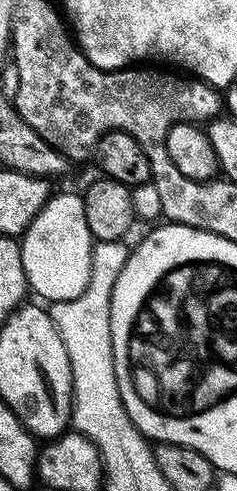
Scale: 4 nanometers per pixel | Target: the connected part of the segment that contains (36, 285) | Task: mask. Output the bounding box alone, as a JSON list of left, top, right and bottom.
[19,193,94,303]

